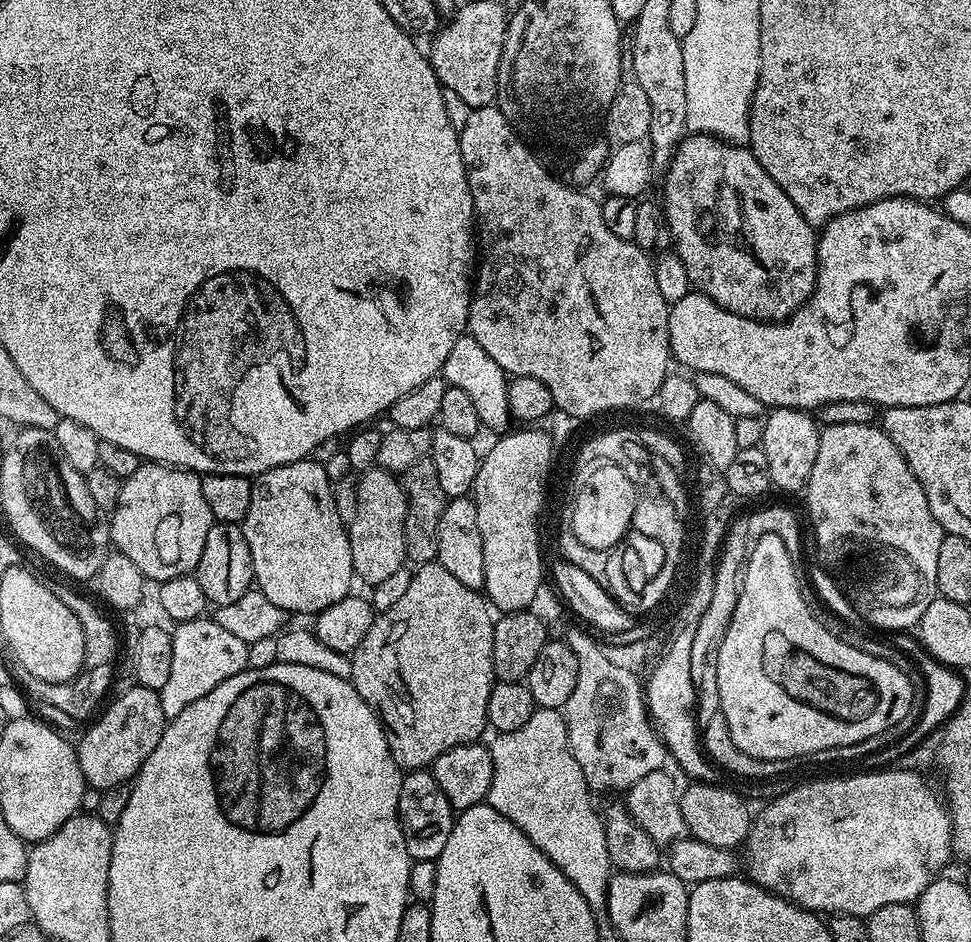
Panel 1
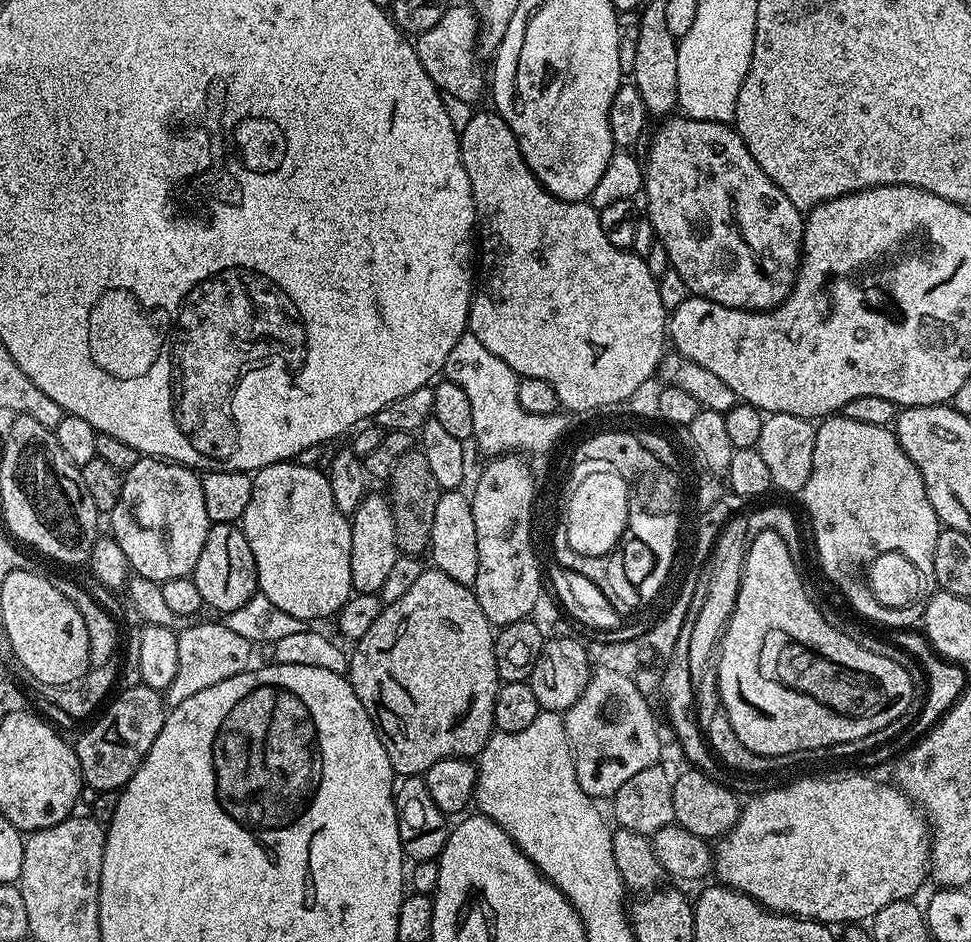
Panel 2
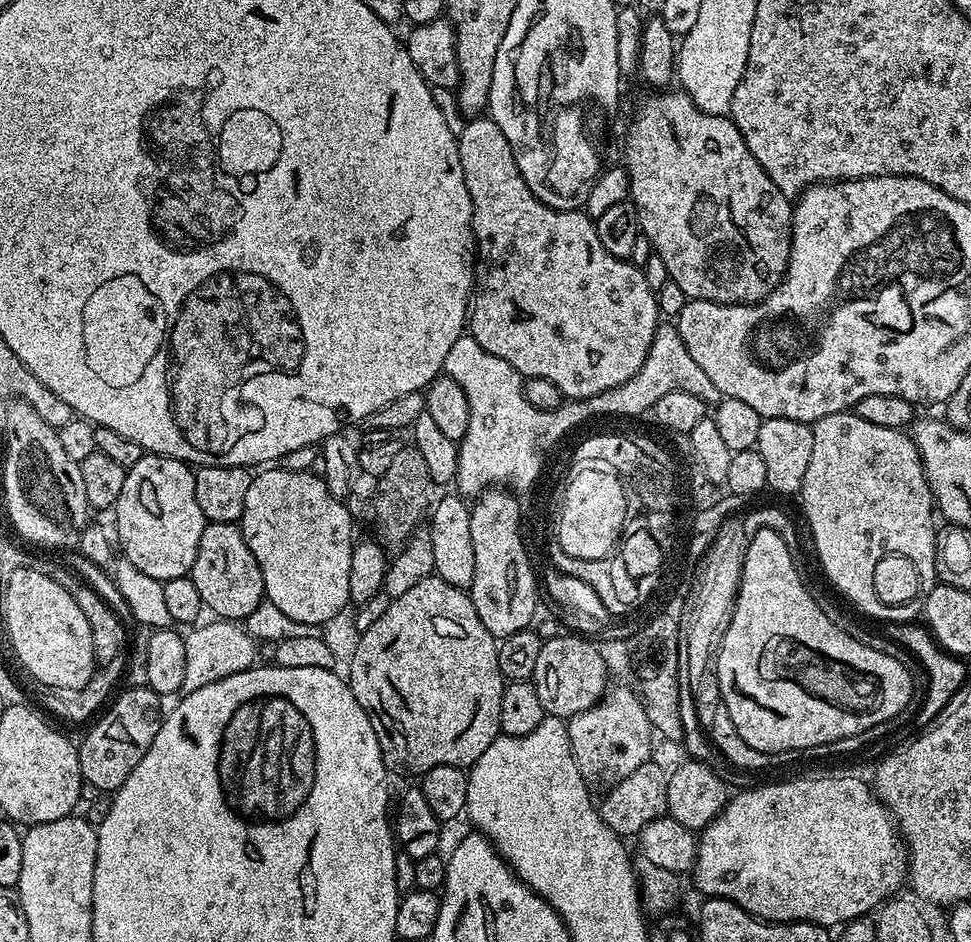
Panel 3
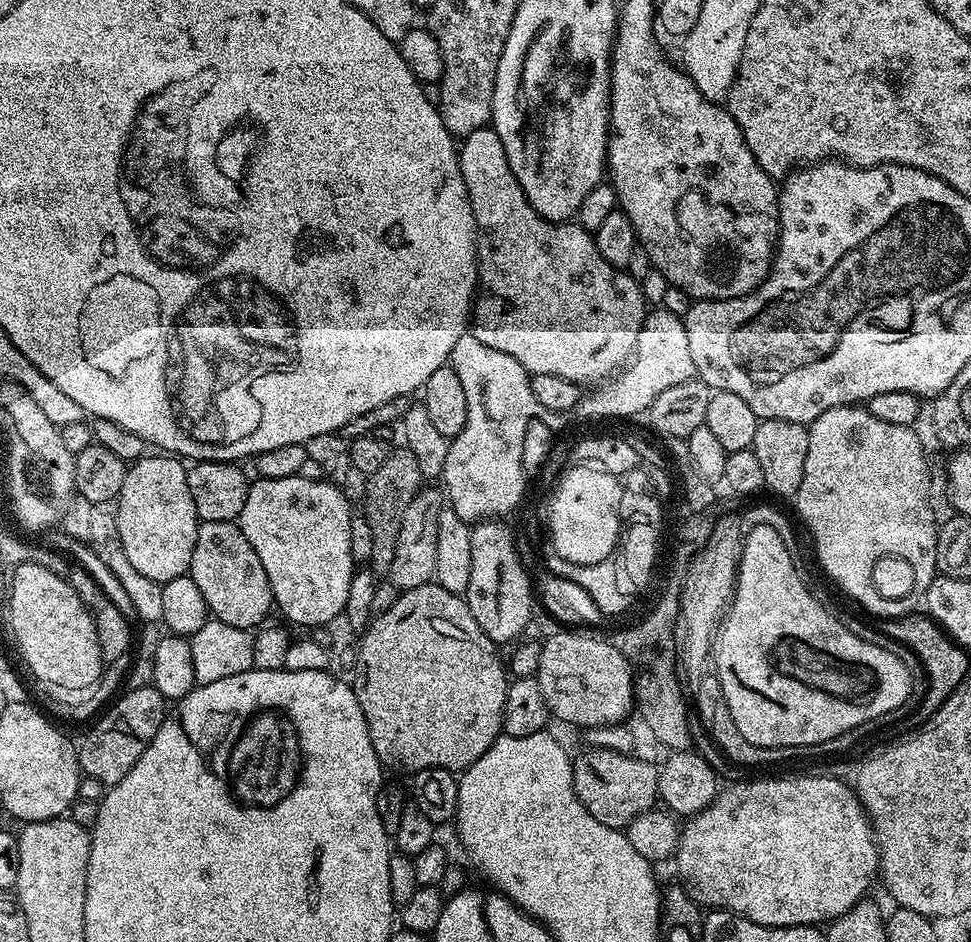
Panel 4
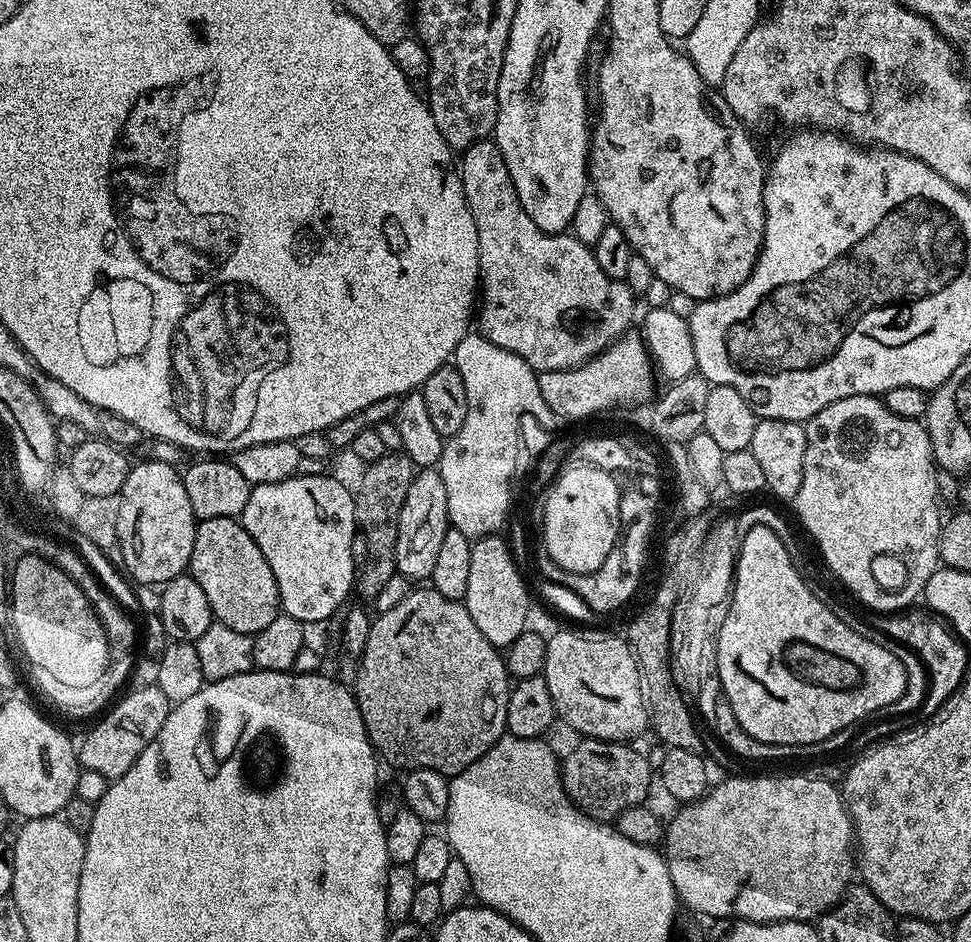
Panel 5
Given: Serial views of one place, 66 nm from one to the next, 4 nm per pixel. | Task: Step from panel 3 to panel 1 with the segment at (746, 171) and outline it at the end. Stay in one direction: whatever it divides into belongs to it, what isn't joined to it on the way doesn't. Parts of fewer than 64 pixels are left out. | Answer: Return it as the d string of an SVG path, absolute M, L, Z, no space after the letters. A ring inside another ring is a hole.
M688 134L677 145L676 152L673 154L672 161L669 162L664 178L662 216L672 232L674 250L686 265L686 274L690 274L690 282L695 291L701 292L703 296L709 296L715 304L738 314L742 318L765 322L788 319L812 297L812 291L816 288L817 229L808 224L806 218L802 218L798 206L794 206L794 202L790 202L790 198L786 198L786 194L780 189L778 182L774 182L774 178L770 178L770 174L766 174L766 170L762 170L758 158L754 158L751 150L744 146L728 144L725 140L718 139L717 136Z

